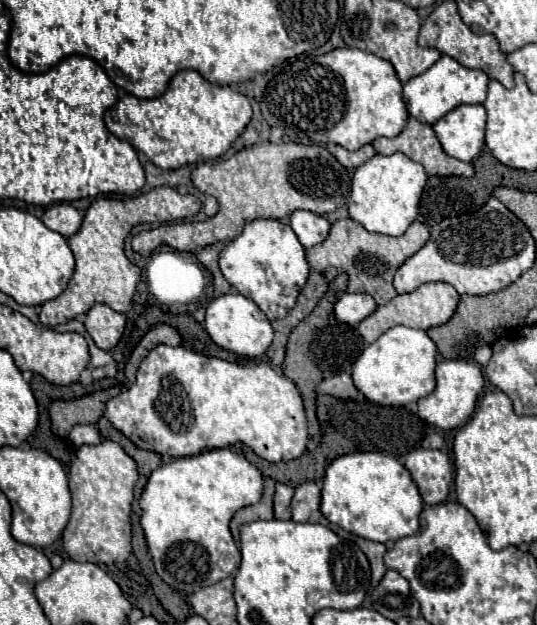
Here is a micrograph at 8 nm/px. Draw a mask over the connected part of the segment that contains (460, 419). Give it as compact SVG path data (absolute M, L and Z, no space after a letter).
M444 359L436 365L436 389L428 397L418 399L418 417L444 431L462 427L472 417L482 387L484 387L484 377L478 365L472 365L462 359L458 361Z

